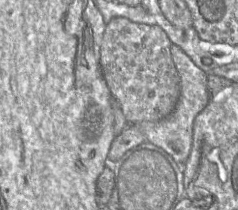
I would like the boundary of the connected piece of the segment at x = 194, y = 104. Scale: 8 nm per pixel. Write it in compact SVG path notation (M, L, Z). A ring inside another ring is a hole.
M172 44L170 50L173 62L175 64L180 79L180 95L174 110L169 116L161 120L143 121L138 124L131 125L137 125L140 131L145 136L146 141L162 148L175 160L175 162L180 165L183 165L186 162L192 147L194 119L210 101L209 93L207 90L208 74L202 69L200 69L179 46Z

